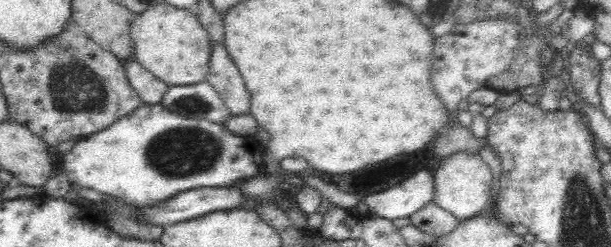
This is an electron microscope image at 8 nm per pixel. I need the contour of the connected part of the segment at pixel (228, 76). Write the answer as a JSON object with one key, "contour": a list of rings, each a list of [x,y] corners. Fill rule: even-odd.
{"contour":[[[211,42],[206,81],[219,93],[232,115],[250,113],[249,92],[227,49],[218,42]]]}

